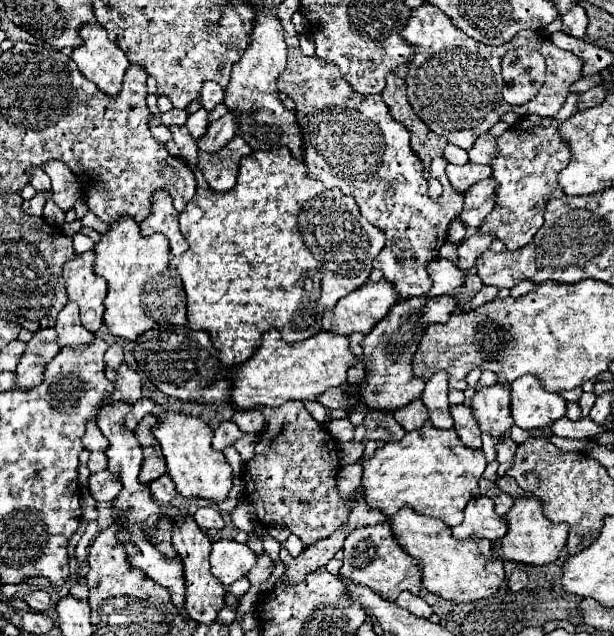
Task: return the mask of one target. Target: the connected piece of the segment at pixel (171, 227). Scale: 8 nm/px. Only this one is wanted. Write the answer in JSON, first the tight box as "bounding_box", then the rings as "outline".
{"bounding_box":[139,190,189,256],"outline":[[[155,190],[153,192],[153,208],[149,216],[139,224],[143,236],[151,236],[153,232],[161,232],[167,236],[171,244],[171,254],[181,256],[189,246],[183,234],[179,232],[177,222],[179,212],[173,208],[173,198],[169,198],[167,190]]]}

